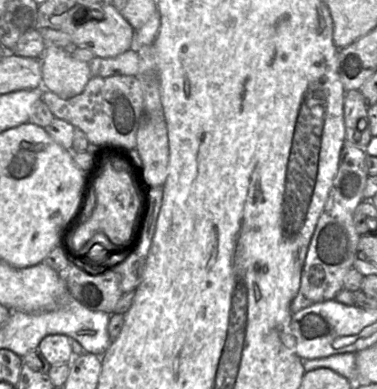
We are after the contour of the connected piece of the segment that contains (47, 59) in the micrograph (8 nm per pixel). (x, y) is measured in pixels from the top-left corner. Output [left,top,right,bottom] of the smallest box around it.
[39,45,92,98]

